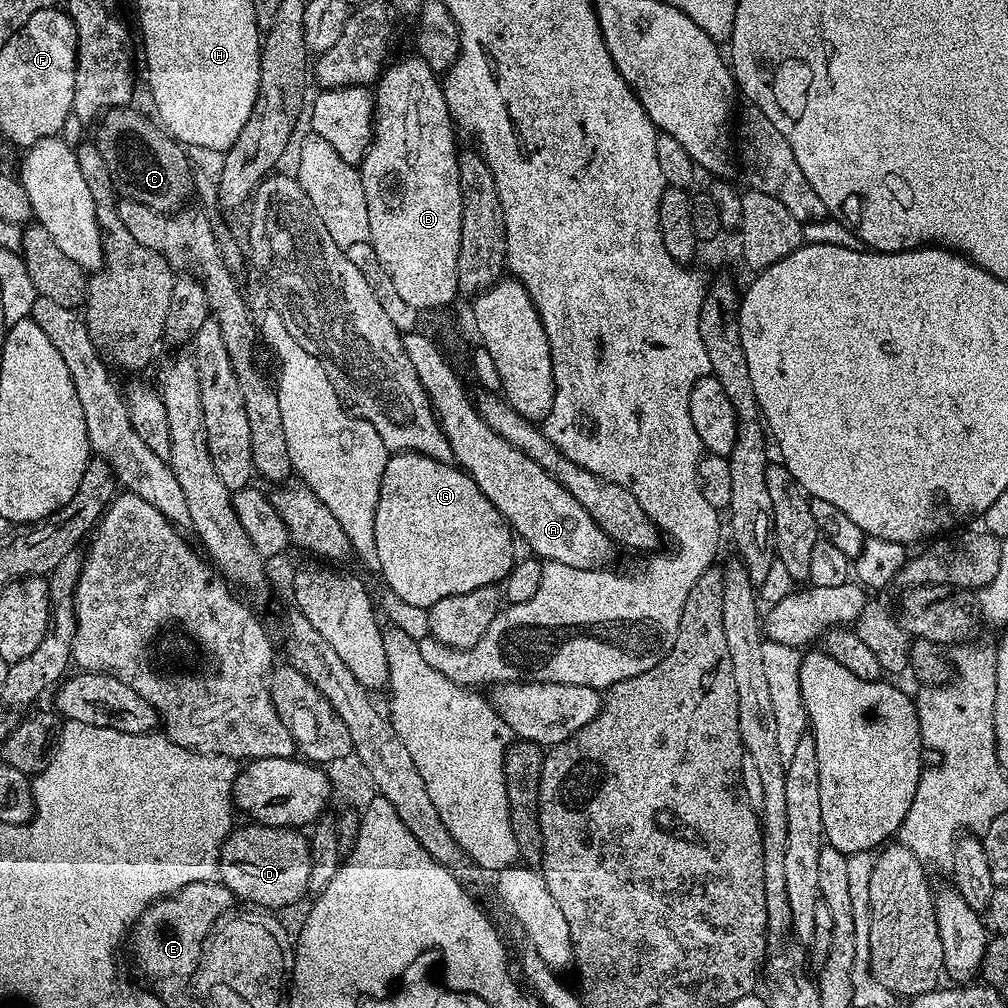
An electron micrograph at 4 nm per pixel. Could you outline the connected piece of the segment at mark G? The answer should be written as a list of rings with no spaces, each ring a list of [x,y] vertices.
[[[417,452],[392,454],[387,458],[388,465],[385,468],[383,465],[378,476],[374,538],[378,546],[379,575],[384,575],[389,590],[401,600],[399,603],[410,608],[429,609],[442,598],[470,594],[470,590],[499,585],[505,580],[514,563],[514,533],[468,473],[451,463],[420,456]]]

